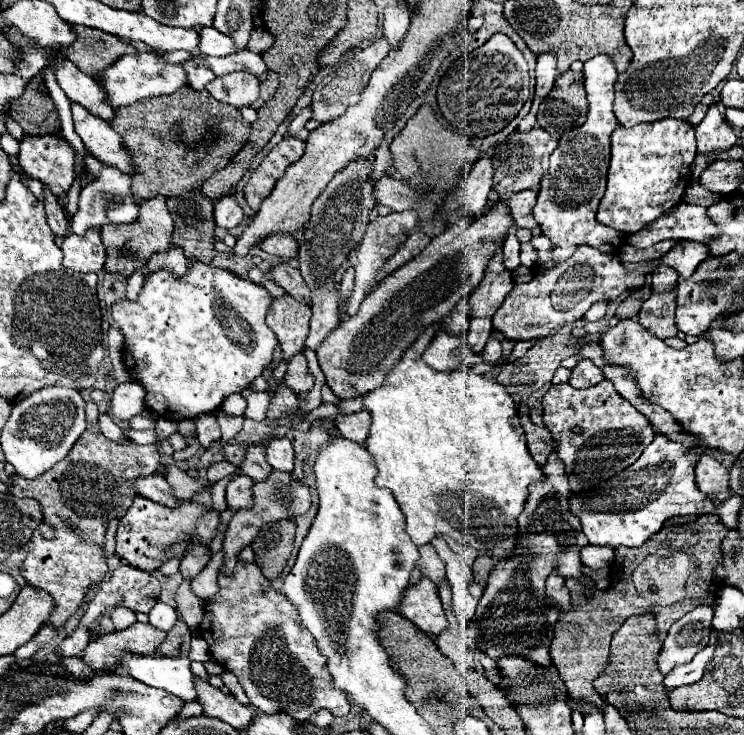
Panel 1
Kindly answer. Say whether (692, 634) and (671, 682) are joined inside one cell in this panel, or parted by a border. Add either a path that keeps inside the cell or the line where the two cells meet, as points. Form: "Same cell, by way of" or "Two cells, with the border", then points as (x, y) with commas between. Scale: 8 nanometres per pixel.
Two cells, with the border (665, 677), (667, 677), (667, 675), (669, 675), (669, 673), (671, 673), (671, 671), (676, 666), (689, 664), (709, 644), (709, 639), (712, 634)

